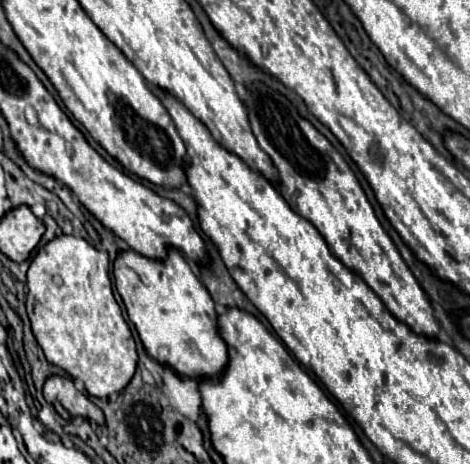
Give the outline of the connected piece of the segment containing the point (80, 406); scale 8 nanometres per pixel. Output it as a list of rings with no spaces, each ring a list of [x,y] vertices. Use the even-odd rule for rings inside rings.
[[[62,375],[48,377],[44,383],[44,399],[50,405],[54,405],[58,415],[62,415],[64,419],[72,419],[80,415],[90,421],[96,421],[98,425],[104,423],[102,411],[84,393],[80,393],[74,387],[72,379],[68,377],[62,377]]]

